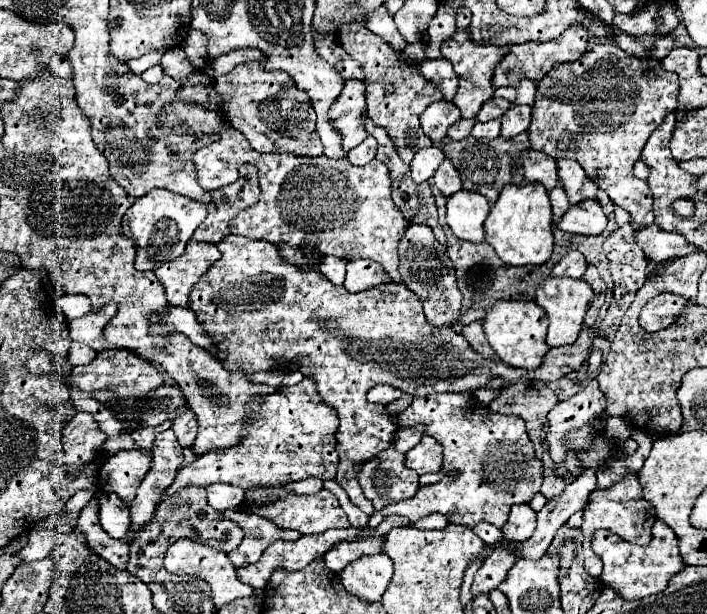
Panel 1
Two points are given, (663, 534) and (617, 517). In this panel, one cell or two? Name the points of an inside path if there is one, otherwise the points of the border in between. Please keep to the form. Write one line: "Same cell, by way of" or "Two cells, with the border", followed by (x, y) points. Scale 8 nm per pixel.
Two cells, with the border (602, 570), (602, 561), (595, 555), (591, 547), (595, 531), (606, 529), (629, 543), (647, 545), (647, 543), (651, 542), (652, 528), (657, 519)

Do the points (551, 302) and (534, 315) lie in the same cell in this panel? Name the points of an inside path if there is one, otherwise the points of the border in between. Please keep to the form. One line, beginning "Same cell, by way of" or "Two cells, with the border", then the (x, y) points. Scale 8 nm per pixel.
Two cells, with the border (532, 298), (537, 305), (540, 305), (545, 310), (549, 318), (550, 324), (548, 324), (546, 342), (550, 348)

